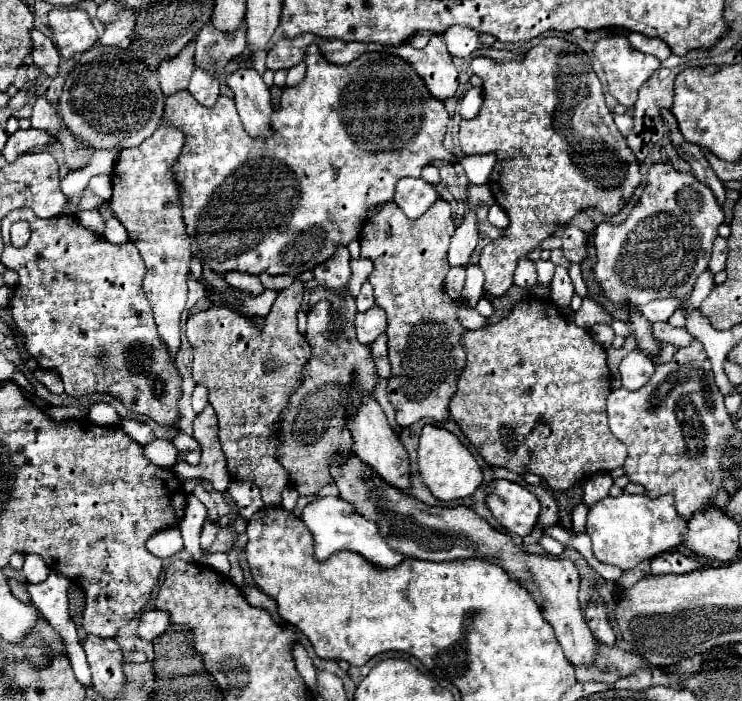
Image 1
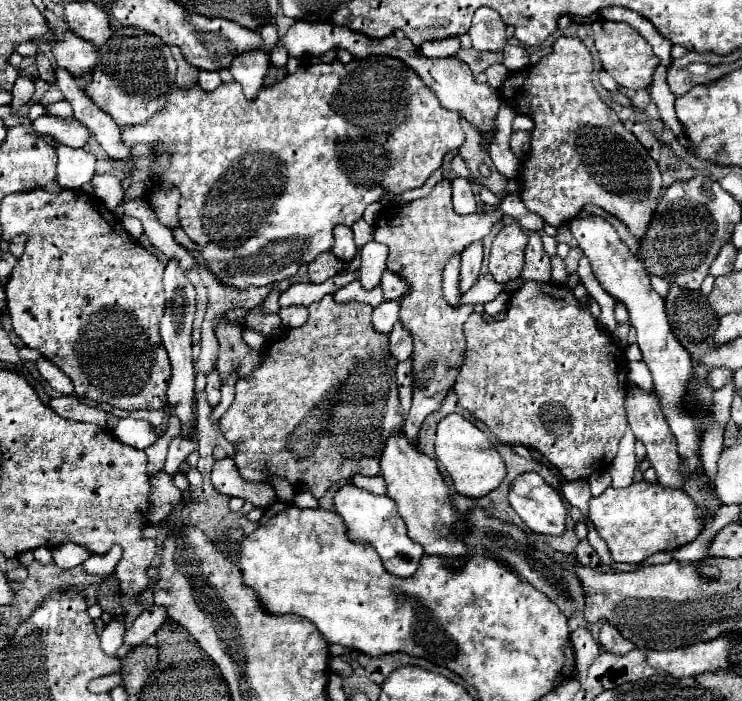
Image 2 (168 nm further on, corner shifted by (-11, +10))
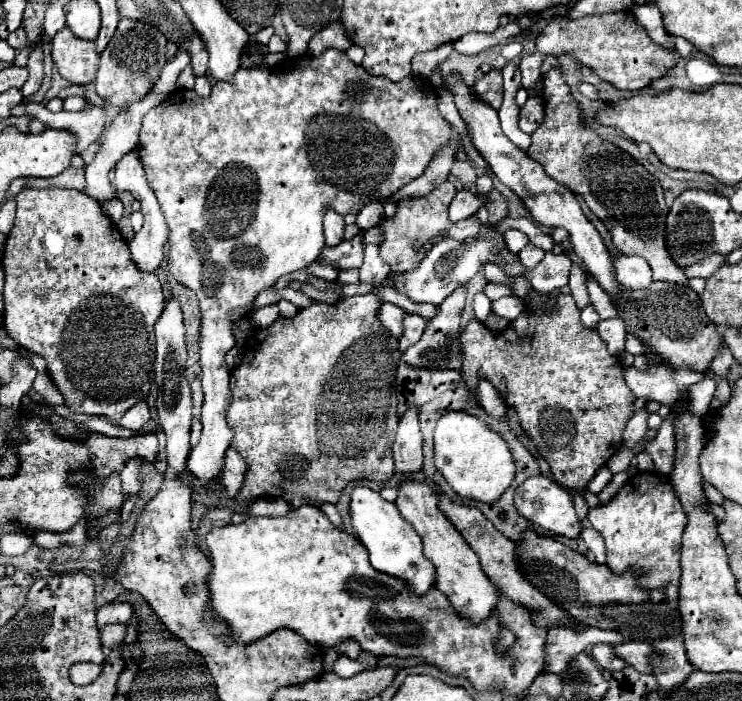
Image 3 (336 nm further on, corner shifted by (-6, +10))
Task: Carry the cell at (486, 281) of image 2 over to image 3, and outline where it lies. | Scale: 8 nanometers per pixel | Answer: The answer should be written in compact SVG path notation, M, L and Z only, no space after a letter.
M485 284L485 288L483 288L483 294L487 296L487 298L491 298L491 300L495 300L495 298L501 298L501 296L509 296L509 294L513 294L511 292L511 288L507 288L507 286L497 286L497 284Z

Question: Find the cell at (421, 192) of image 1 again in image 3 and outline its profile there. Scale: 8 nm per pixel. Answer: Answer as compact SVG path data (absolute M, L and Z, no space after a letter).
M459 190L457 196L453 198L453 208L451 208L453 220L451 222L459 222L459 220L465 220L465 218L473 216L481 204L483 204L483 198L479 200L469 190Z

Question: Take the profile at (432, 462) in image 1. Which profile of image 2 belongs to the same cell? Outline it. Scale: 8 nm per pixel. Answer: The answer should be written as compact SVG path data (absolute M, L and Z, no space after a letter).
M448 414L444 420L440 420L436 430L436 456L450 474L458 494L466 498L486 496L488 492L496 490L506 476L504 460L496 452L494 444L486 438L486 434L480 428L476 428L462 414Z

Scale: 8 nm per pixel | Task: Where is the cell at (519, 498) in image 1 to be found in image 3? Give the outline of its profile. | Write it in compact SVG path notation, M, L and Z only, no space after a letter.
M533 476L527 478L515 494L515 508L519 510L521 516L525 516L525 520L529 520L533 526L539 526L547 532L553 532L557 536L567 536L567 538L575 538L581 532L581 522L575 516L573 510L573 500L571 494L559 486L553 480L547 480L545 476Z

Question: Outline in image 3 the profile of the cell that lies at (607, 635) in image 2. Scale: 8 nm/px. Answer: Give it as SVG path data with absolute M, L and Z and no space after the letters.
M595 644L591 656L597 660L597 664L601 668L607 670L623 670L627 664L623 662L623 658L619 658L613 650L613 644Z

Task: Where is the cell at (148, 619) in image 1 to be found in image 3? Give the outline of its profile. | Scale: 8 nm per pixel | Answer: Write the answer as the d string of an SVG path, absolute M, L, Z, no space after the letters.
M127 624L105 626L101 630L101 644L105 648L119 648L121 644L125 644L125 632L127 632Z

